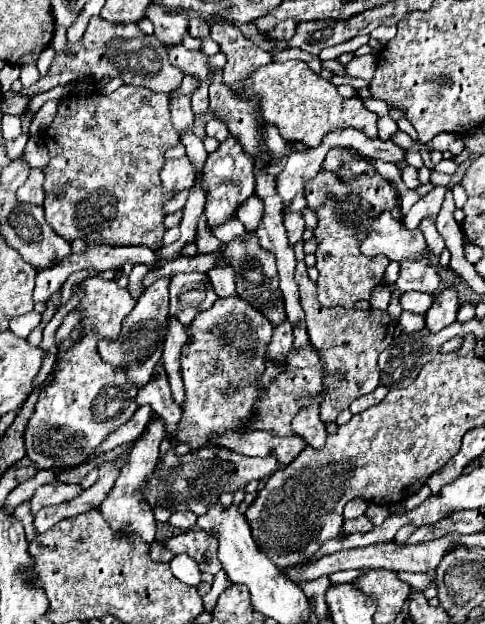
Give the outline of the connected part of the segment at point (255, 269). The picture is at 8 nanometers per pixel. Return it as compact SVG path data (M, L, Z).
M250 232L248 240L242 242L230 242L224 252L230 256L232 268L236 272L236 290L238 296L246 302L250 302L258 312L262 312L272 326L278 326L280 322L286 320L286 312L284 312L284 300L282 300L282 292L278 288L278 272L276 272L276 260L274 254L270 254L268 250L262 250L258 244L258 238L254 232Z

